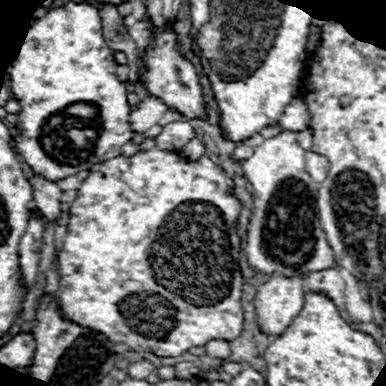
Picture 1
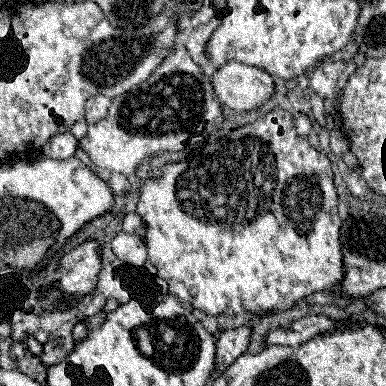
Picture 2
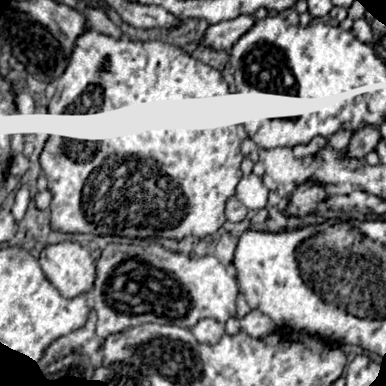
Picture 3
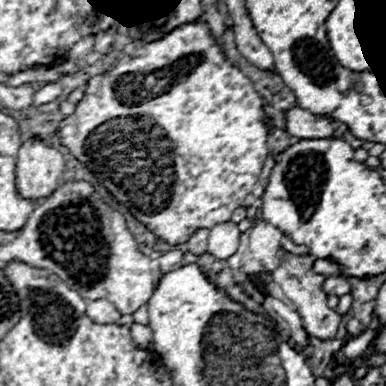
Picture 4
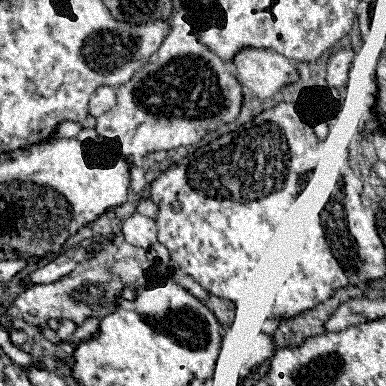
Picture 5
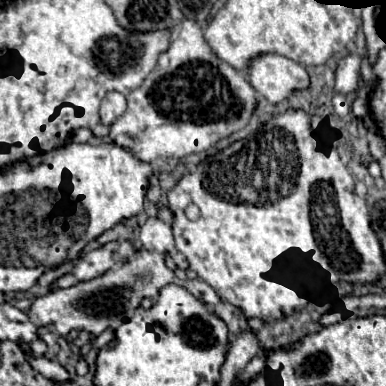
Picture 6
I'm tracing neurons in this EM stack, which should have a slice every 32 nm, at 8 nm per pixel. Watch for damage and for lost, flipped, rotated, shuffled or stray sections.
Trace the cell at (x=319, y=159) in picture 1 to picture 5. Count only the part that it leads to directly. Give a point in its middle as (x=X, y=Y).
(x=103, y=100)

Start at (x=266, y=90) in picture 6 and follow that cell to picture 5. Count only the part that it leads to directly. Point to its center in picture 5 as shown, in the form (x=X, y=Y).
(x=262, y=73)

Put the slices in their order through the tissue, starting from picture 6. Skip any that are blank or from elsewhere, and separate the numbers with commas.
6, 5, 4, 3, 2, 1

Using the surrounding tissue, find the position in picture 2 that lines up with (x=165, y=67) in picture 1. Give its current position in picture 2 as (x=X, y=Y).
(x=68, y=285)

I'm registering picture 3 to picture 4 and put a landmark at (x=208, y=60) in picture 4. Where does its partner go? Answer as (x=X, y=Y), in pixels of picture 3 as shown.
(x=117, y=51)

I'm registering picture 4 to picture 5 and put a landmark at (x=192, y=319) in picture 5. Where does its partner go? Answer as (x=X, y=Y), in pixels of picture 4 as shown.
(x=297, y=173)

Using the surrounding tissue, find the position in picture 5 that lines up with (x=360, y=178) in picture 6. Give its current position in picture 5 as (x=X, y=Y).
(x=368, y=181)

